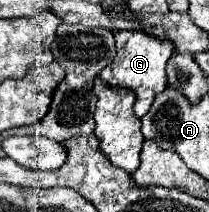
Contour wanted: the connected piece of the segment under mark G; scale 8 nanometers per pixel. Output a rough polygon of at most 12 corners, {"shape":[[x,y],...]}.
{"shape":[[116,30],[116,58],[100,72],[136,94],[142,118],[166,88],[170,40]]}

